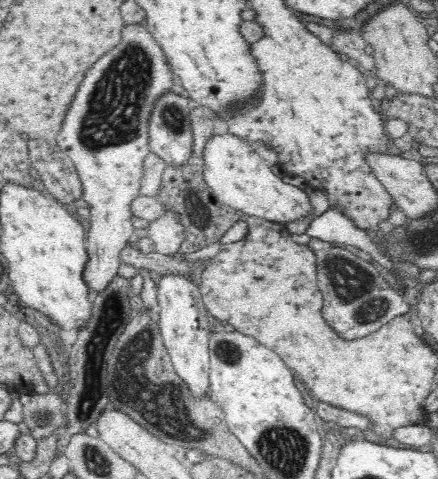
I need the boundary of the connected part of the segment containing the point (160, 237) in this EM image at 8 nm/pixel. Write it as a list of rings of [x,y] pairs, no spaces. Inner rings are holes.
[[[164,208],[164,214],[149,221],[147,236],[154,244],[154,253],[162,256],[176,256],[186,240],[186,228],[182,215],[174,208]]]

